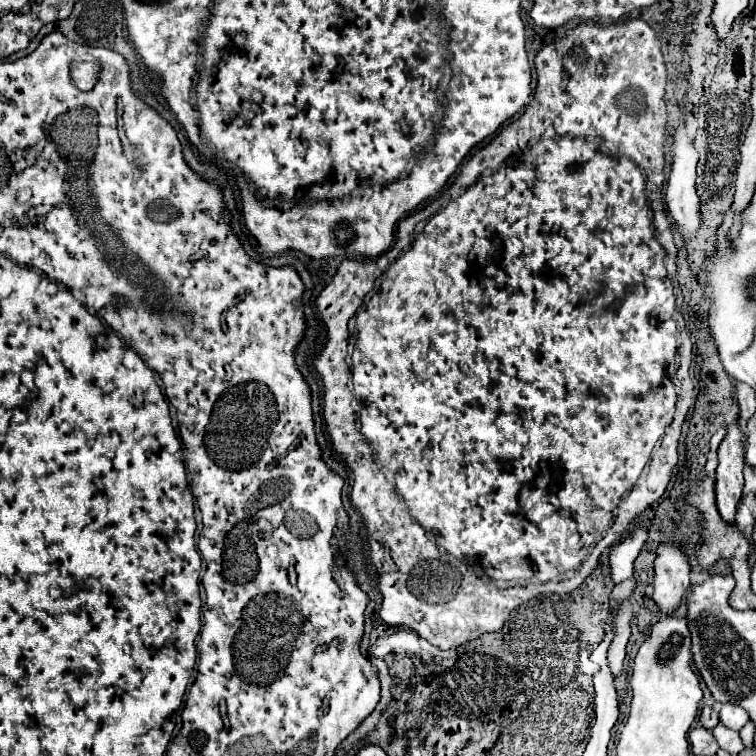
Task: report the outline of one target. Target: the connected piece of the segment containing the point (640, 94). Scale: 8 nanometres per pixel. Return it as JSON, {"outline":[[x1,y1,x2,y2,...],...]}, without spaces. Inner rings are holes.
{"outline":[[631,19,625,23,611,23,611,25,593,23,593,21,579,23,571,35,567,35,561,41,545,45,537,53,535,69,537,69,537,87,535,87,533,101,527,105,525,113,511,125,502,128,485,147,477,150,467,163,462,165,460,174,456,178,461,180,461,189,467,188,466,181,469,184,477,180,477,183,473,183,469,191,453,199,453,203,447,203,447,207,443,207,439,213,435,213,427,221,423,231,415,237,415,243,411,245,411,249,387,267,383,281,378,278,383,276,383,271,373,260,343,259,333,281,317,297,317,309,329,333,325,349,315,359,315,367,323,379,323,391,325,391,323,417,327,423,333,449,341,457,345,457,347,465,351,467,355,475,351,501,361,511,369,531,367,535,369,555,373,565,377,567,379,591,383,595,379,615,387,625,409,627,417,635,427,639,429,643,437,645,439,649,459,647,463,643,479,639,485,633,499,631,513,609,517,609,525,601,531,601,537,595,567,595,580,587,587,575,597,567,603,551,615,545,631,529,633,519,665,493,671,471,677,465,677,445,681,437,681,427,696,396,695,384,690,376,693,358,693,342,690,333,685,328,679,328,677,343,675,338,675,329,677,329,675,322,678,324,677,322,681,322,678,320,683,319,682,311,677,309,677,300,684,298,679,284,672,281,677,273,677,249,673,243,673,231,671,231,671,223,669,223,669,215,666,213,663,191,661,191,663,179,665,179,663,169,665,169,665,141,667,141,667,129,665,129,667,107,665,107,663,95,665,95,667,79,665,79,663,55,659,49,659,37,641,19],[603,139,609,139,623,155,609,153,604,147],[494,160,500,162,501,167,493,171,493,175,477,179,477,165,481,165,481,172,486,168,494,169],[351,317,356,318,354,333,350,333,347,329],[489,547,507,547,509,555,505,555,505,561,509,563,489,563]]}

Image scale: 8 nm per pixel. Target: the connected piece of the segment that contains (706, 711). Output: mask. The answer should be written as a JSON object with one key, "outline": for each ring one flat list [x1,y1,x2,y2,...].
{"outline":[[703,707,701,715,699,715,699,723,701,723,703,727,707,727,707,729,717,727,717,725,719,725,719,715,717,715,717,711,715,711,713,707]]}

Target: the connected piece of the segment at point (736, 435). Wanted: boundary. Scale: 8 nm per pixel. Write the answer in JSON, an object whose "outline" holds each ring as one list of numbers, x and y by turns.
{"outline":[[739,421,727,427,727,435,719,447,719,467,715,481,717,509,727,523,735,521,737,501,743,491,743,467,745,467,745,431]]}

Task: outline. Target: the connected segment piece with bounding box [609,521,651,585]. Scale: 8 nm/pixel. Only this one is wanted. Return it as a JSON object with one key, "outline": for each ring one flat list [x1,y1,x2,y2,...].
{"outline":[[645,521,641,523,633,533,629,533,619,545,611,547,611,555,609,555,609,565,611,565,611,579,613,583,621,583,625,579,633,577,633,563,641,551,641,547,647,541,647,531,649,531,651,523]]}

